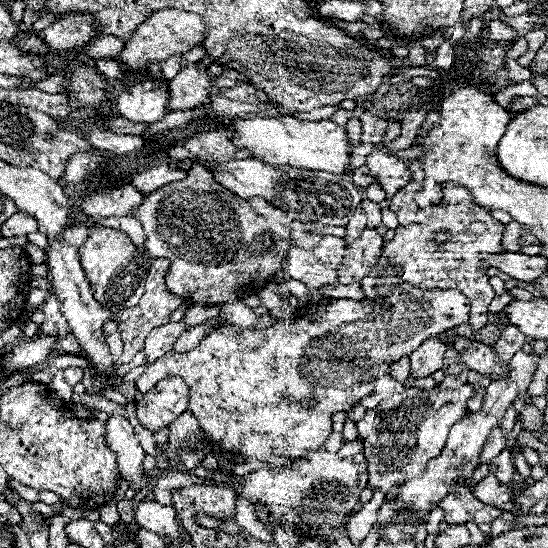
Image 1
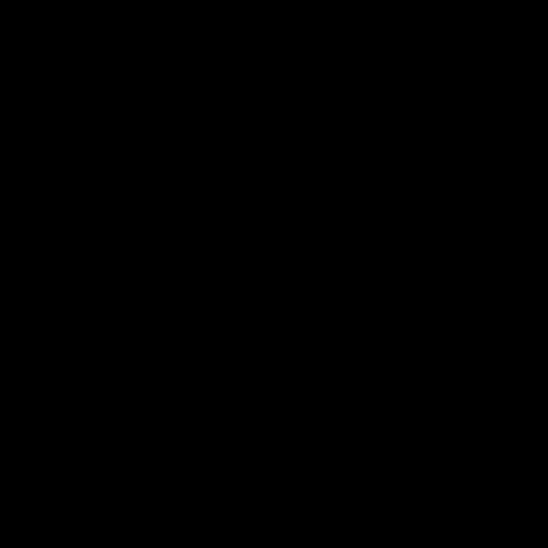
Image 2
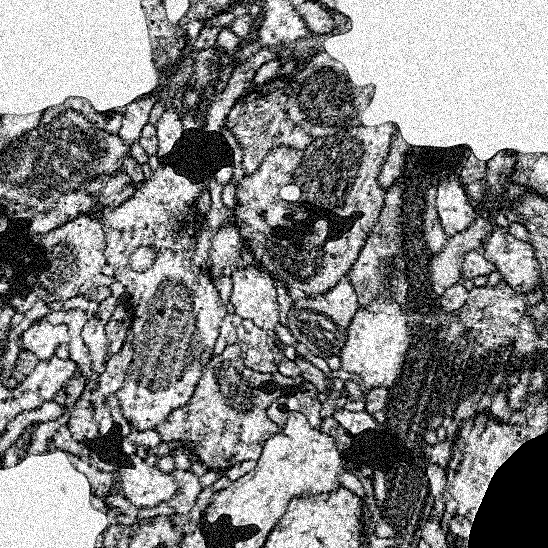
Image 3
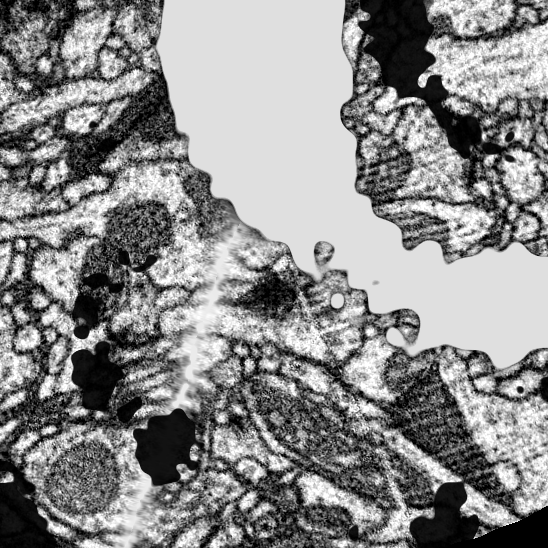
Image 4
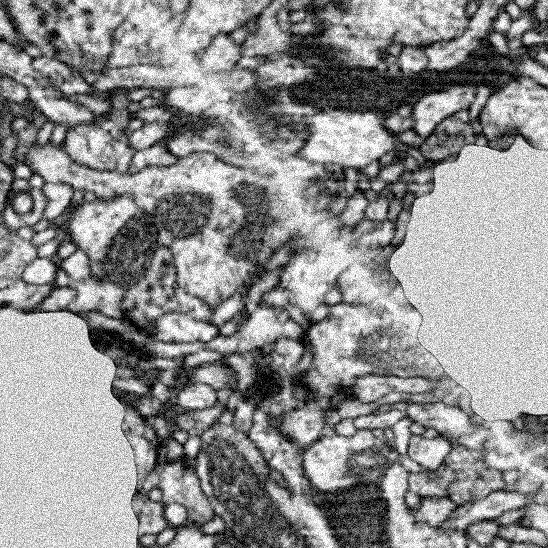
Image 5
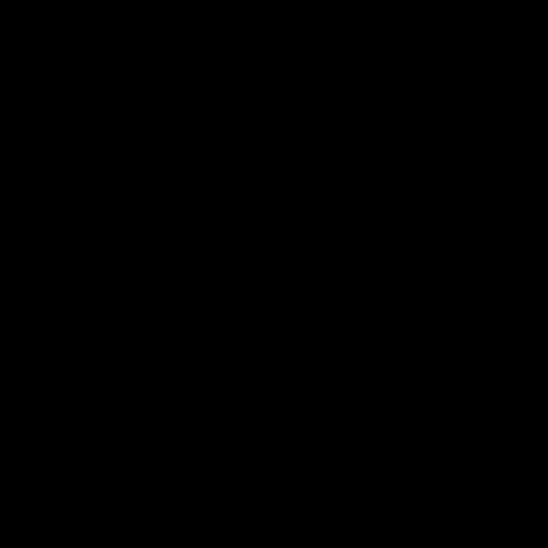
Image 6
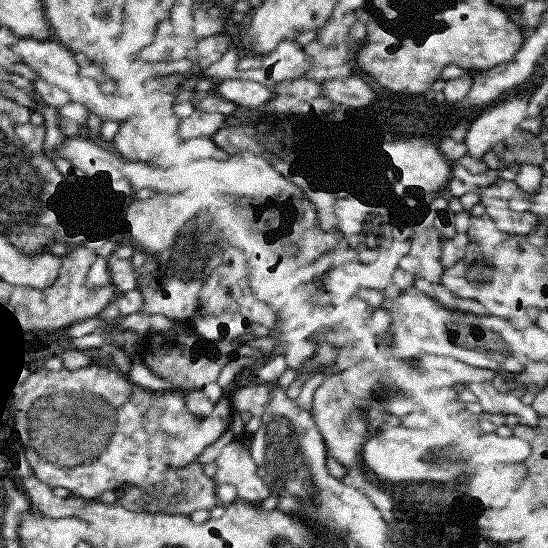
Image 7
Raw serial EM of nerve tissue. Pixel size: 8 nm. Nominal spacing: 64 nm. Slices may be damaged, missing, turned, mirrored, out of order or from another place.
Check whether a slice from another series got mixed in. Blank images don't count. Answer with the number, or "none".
none

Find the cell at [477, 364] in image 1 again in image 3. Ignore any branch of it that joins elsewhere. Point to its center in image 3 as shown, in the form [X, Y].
[110, 381]

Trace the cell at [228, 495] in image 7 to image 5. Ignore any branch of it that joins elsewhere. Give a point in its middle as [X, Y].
[176, 514]

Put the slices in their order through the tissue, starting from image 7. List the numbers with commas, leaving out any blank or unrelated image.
7, 5, 4, 3, 1

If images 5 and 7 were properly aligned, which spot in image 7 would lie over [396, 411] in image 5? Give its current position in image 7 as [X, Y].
[469, 401]

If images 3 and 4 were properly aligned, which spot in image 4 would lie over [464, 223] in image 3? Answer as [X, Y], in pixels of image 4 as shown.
[81, 104]

